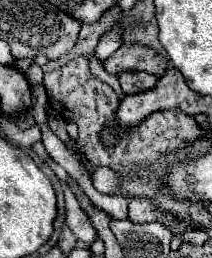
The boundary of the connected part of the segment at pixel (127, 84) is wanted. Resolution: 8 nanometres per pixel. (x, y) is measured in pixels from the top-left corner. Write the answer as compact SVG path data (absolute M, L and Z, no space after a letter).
M122 71L122 73L118 73L118 81L126 95L134 95L134 93L152 89L158 83L158 79L154 75L144 73L144 71Z

